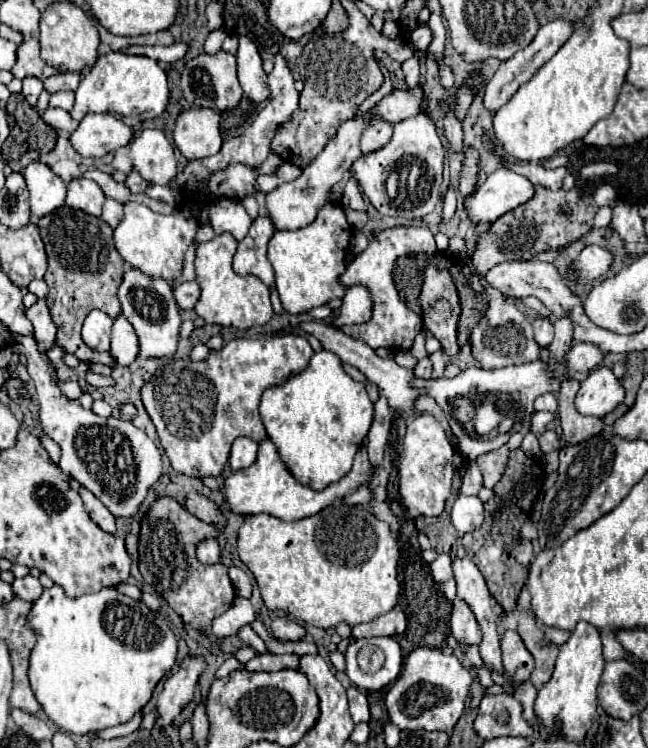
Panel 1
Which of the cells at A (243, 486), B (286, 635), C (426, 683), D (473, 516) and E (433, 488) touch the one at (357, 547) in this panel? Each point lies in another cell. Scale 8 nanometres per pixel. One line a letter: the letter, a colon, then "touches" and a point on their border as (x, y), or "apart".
A: touches (296, 519)
B: touches (295, 620)
C: apart
D: apart
E: apart

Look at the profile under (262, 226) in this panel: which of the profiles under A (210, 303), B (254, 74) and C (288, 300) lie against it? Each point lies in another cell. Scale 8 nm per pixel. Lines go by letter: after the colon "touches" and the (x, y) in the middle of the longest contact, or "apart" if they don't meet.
A: touches (245, 274)
B: apart
C: touches (268, 259)

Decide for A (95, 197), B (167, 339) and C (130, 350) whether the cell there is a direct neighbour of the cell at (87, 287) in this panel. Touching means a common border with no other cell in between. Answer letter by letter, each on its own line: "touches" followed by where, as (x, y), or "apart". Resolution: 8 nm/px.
A: touches (82, 210)
B: touches (117, 290)
C: touches (113, 357)

